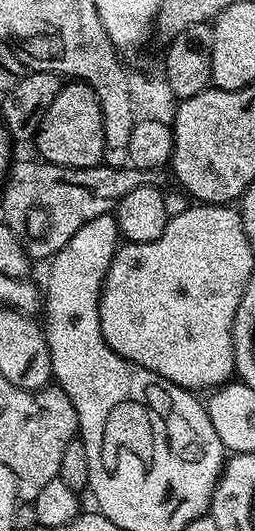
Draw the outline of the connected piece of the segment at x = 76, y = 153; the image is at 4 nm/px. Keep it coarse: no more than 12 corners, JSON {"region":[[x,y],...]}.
{"region":[[70,81],[38,126],[37,154],[97,167],[106,134],[89,83]]}

